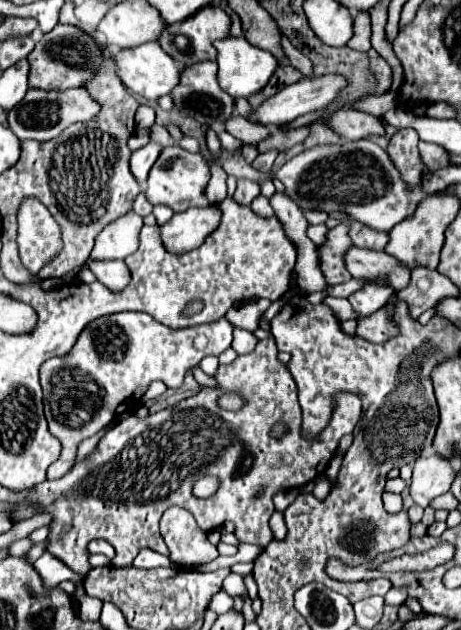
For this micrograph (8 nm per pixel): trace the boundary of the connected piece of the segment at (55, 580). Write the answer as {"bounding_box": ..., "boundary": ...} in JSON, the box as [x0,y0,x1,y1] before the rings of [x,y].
{"bounding_box":[34,553,82,589],"boundary":[[[44,553],[36,563],[34,567],[38,569],[38,575],[42,577],[42,583],[46,589],[56,589],[60,581],[75,580],[75,582],[82,581],[82,578],[78,573],[74,573],[72,569],[64,567],[62,561],[58,561],[56,557],[50,557],[50,553]]]}

